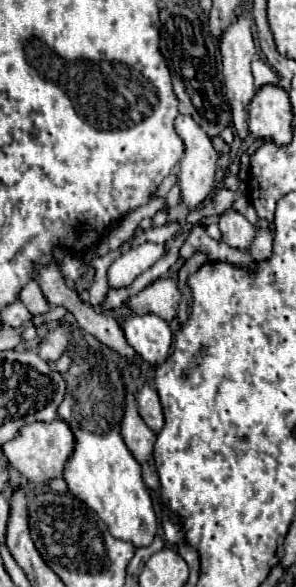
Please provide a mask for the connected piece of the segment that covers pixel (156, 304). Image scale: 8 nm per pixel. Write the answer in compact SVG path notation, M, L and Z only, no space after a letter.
M157 279L147 285L141 293L129 297L125 305L131 309L133 315L147 315L155 313L167 323L177 315L177 307L181 301L179 287L173 279Z

